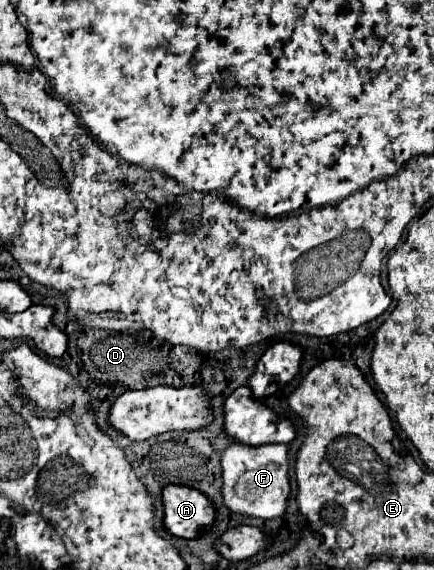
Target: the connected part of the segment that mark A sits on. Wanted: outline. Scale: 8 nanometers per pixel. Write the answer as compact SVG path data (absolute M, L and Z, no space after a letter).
M183 485L163 487L163 525L167 533L175 537L193 539L199 535L199 529L209 527L215 517L215 507L211 501L197 489Z

